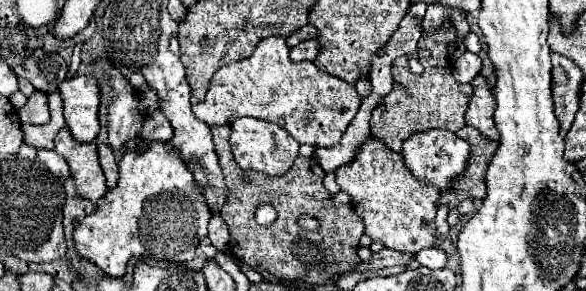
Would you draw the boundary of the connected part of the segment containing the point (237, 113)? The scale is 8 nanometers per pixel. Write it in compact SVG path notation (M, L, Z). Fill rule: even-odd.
M267 37L265 41L261 41L257 45L257 49L253 51L251 57L221 67L213 75L213 81L209 85L205 99L201 103L193 105L191 111L199 121L203 121L211 127L213 125L231 125L235 119L249 115L249 117L273 121L273 123L285 127L291 133L291 137L295 141L299 141L301 145L305 143L311 147L333 147L333 143L341 141L341 135L343 135L345 127L351 123L359 105L361 105L361 99L355 91L355 85L349 85L329 73L323 73L311 61L293 63L289 59L289 47L285 45L285 37Z

